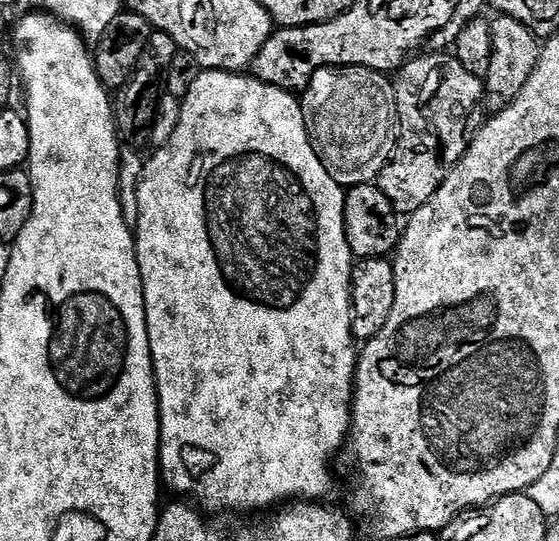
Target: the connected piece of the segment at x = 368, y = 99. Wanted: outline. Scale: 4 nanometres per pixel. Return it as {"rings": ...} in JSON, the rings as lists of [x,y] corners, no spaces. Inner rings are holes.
{"rings":[[[367,67],[320,69],[299,100],[309,141],[327,175],[342,187],[376,182],[389,164],[399,136],[394,82],[386,74]]]}

